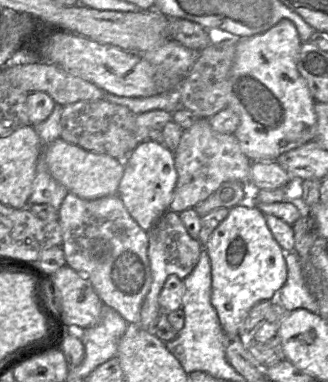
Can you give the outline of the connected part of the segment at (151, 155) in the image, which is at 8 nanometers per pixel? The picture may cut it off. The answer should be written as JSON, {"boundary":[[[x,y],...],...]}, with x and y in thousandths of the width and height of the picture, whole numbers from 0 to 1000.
{"boundary":[[[448,364],[375,424],[378,450],[357,510],[412,581],[448,607],[515,550],[524,529],[543,469],[530,403],[503,380]]]}

